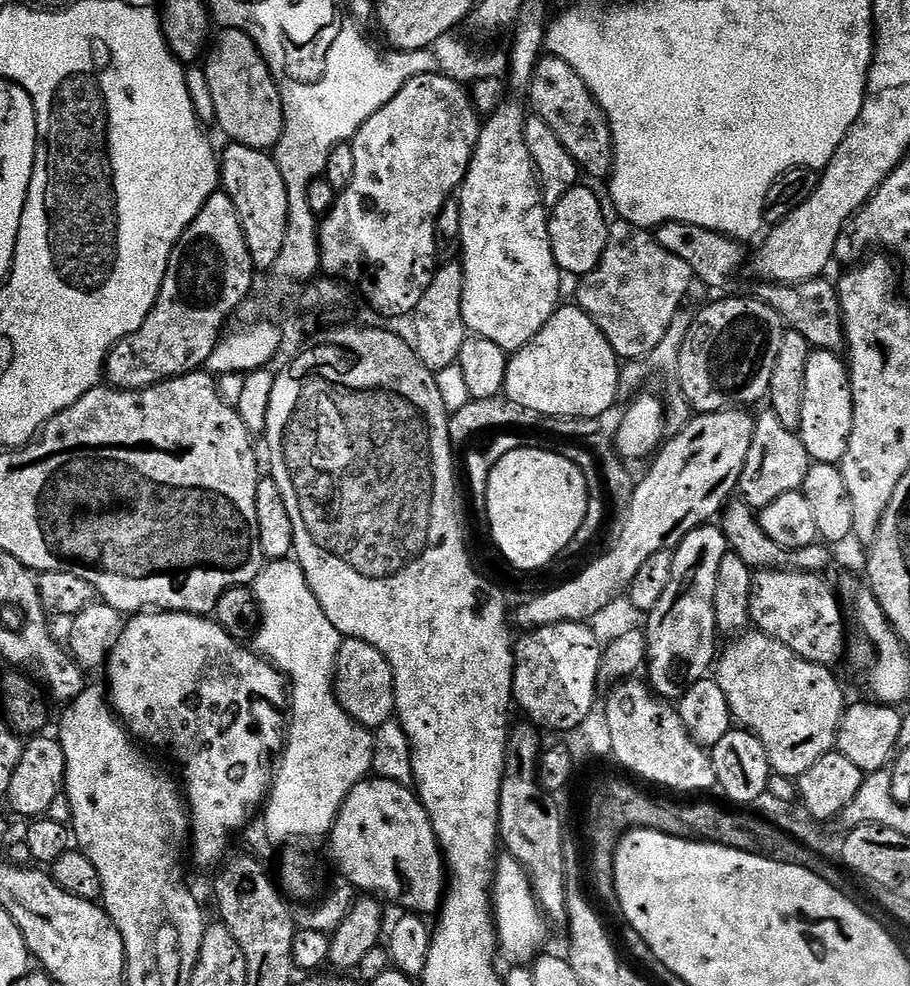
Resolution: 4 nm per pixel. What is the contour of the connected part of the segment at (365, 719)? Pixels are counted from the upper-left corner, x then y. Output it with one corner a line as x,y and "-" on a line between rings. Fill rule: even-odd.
345,639
338,650
336,659
336,697
350,714
350,718
362,727
375,730
393,719
396,711
396,699
394,698
394,678
392,668
386,662
386,658
370,642

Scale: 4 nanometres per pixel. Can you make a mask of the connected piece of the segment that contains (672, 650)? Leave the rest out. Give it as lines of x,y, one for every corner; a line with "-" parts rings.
715,523
690,530
672,552
669,586
657,605
647,613
646,680
657,696
669,702
679,701
691,684
705,679
717,659
714,586
718,586
718,566
729,551
724,531

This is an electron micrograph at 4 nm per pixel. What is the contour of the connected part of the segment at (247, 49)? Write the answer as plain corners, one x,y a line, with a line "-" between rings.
228,26
221,32
224,33
217,40
215,37
214,43
207,53
206,61
208,60
208,64
206,63
204,68
206,78
210,82
210,94
214,94
216,124
229,136
227,138
229,141
251,148
272,150
275,144
281,143
284,134
284,107
272,72
268,69
263,52
257,50
255,39
249,33
248,36
244,33
247,31
236,26

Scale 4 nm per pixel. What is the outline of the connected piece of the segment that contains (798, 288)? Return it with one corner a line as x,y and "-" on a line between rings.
828,278
807,280
805,284
777,284
760,282
754,292
755,299
768,304
780,315
791,331
802,334
814,350
839,353
845,347
844,315
840,309
840,293
837,285

